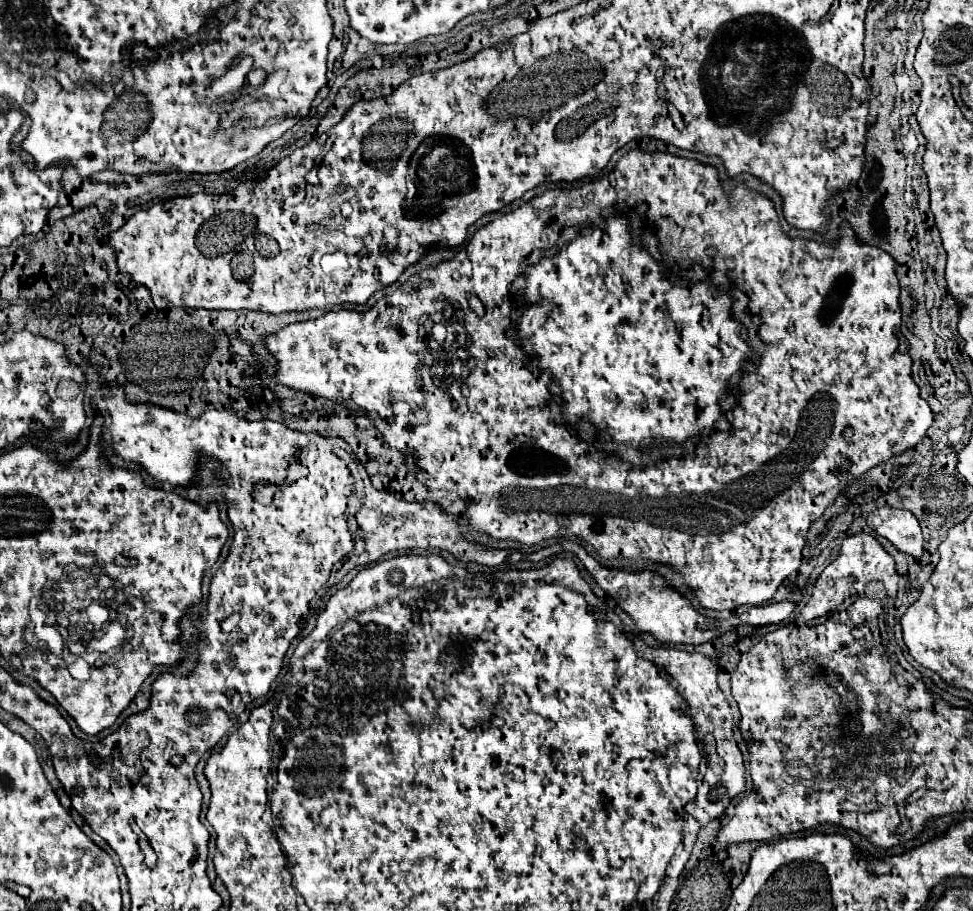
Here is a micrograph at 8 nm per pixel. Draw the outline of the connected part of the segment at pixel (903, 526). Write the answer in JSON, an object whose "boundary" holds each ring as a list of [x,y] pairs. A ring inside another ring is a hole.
{"boundary":[[[879,507],[867,515],[867,525],[881,537],[889,539],[899,551],[913,557],[923,555],[923,535],[919,521],[911,511]]]}

